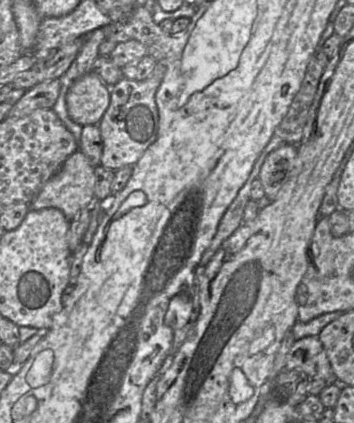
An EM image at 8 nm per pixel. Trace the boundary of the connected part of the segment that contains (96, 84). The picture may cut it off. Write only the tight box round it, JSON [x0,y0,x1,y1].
[66,71,109,126]

